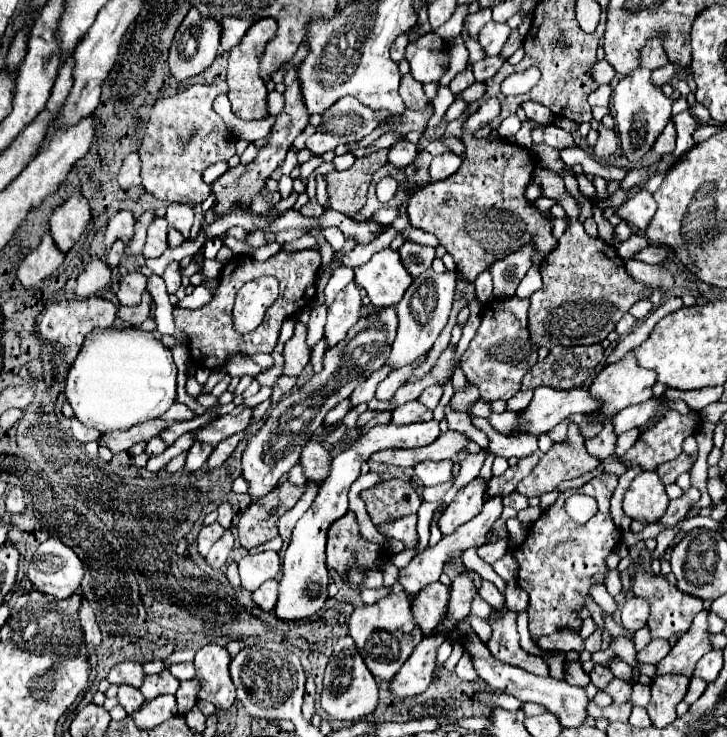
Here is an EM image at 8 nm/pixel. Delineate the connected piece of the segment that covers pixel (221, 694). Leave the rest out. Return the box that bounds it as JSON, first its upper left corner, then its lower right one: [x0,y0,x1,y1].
[196,645,236,711]

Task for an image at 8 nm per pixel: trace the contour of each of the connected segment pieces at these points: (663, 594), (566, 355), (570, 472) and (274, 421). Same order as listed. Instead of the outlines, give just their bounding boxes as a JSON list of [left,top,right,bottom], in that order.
[[632,561,704,639],[522,345,604,391],[518,423,600,497],[242,307,398,501]]

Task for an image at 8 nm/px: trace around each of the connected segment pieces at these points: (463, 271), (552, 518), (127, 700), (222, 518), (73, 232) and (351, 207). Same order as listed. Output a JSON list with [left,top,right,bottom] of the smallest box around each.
[[408,137,556,283],[512,473,622,641],[118,685,144,715],[218,501,234,529],[50,193,90,253],[326,149,388,217]]

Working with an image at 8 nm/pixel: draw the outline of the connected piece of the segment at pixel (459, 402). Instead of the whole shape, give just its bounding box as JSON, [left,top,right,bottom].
[452,383,480,411]

